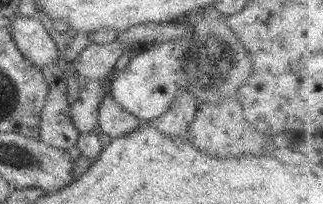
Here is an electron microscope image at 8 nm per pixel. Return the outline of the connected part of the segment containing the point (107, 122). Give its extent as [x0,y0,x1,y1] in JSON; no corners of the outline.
[97,86,140,138]

